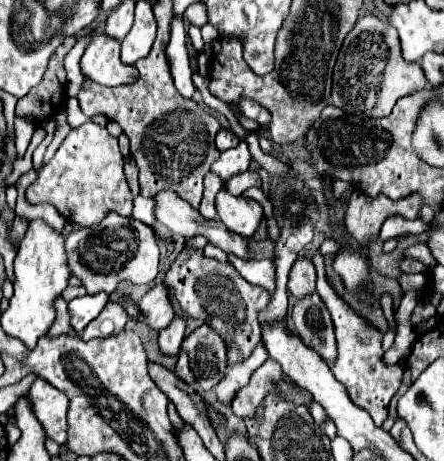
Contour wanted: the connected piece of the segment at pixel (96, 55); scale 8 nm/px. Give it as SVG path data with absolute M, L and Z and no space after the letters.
M96 33L92 43L86 47L80 67L82 73L98 85L116 87L122 83L132 83L138 77L138 69L134 65L124 65L120 61L120 41L100 33Z

